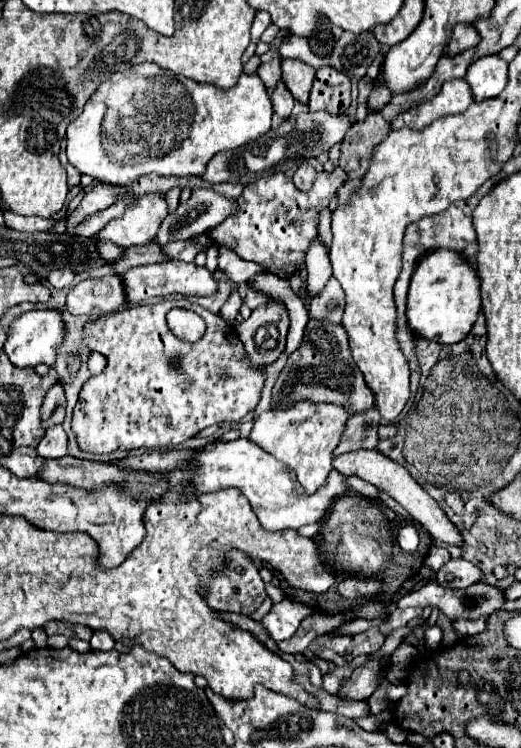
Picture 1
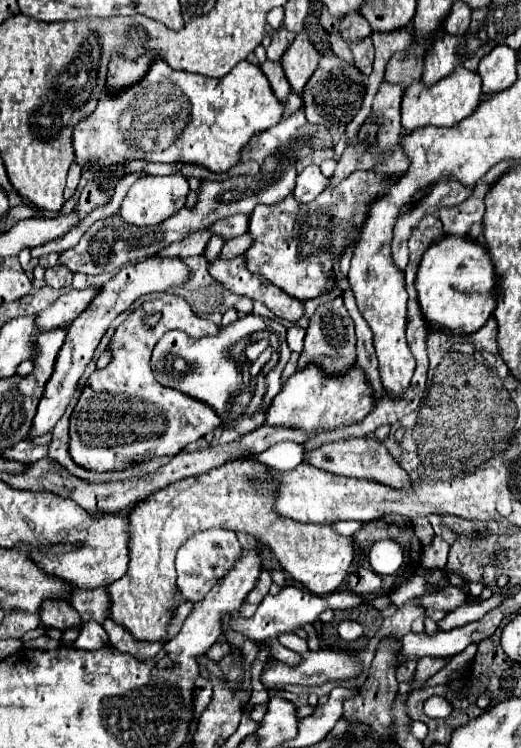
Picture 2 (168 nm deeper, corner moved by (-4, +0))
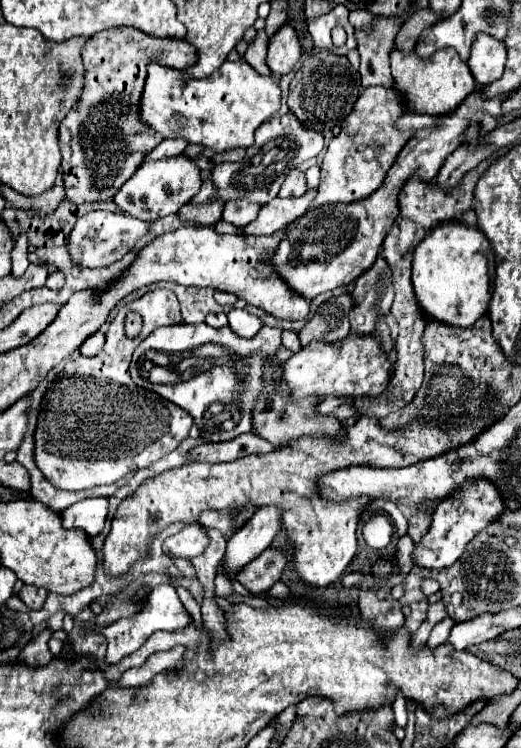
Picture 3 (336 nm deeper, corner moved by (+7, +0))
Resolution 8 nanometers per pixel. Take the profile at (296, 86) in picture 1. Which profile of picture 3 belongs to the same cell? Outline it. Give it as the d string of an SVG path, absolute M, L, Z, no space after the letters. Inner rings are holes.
M287 23L277 31L277 35L269 39L267 65L275 77L283 77L293 71L299 57L301 57L301 45L299 45L297 33Z

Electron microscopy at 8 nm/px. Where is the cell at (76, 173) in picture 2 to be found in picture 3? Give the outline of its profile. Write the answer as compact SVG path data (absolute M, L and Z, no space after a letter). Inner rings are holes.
M59 173L53 189L49 189L41 197L35 197L33 203L25 205L25 209L33 209L39 215L45 215L45 213L51 213L51 209L57 209L57 205L61 203L61 199L65 199L65 185L63 185L63 175Z

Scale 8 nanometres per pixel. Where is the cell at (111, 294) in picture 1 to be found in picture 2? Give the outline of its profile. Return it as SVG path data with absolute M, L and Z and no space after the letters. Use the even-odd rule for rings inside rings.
M88 287L82 291L62 293L54 305L36 315L36 329L50 331L62 325L70 325L90 305L92 297L96 297L98 291L100 291L98 287Z

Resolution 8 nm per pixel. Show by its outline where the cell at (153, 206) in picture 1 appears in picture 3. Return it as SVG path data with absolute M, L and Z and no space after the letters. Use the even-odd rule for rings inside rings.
M171 157L165 161L145 163L137 169L137 173L117 191L113 201L123 213L133 217L141 217L143 221L157 221L165 215L177 213L181 205L185 205L201 187L199 169L187 157Z

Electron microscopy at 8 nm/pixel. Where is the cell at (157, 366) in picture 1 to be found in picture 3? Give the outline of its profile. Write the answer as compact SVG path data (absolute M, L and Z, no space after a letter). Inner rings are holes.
M169 289L149 291L119 309L109 325L107 343L97 357L79 357L67 363L57 381L47 389L35 433L35 463L57 489L77 491L111 485L127 473L149 467L189 437L193 417L157 393L137 387L129 375L135 347L155 327L179 323L183 319L175 293ZM129 311L141 313L145 321L137 339L127 339L123 331L123 319Z

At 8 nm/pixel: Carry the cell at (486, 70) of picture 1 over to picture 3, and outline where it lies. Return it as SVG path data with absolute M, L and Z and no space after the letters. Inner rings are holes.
M481 33L473 43L467 65L479 85L489 85L501 79L505 67L505 43Z

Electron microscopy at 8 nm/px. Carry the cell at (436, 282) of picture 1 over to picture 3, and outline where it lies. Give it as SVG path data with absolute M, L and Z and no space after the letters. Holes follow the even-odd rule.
M449 221L449 225L433 229L413 251L413 289L419 307L441 323L471 327L487 313L491 301L491 255L491 245L477 227Z

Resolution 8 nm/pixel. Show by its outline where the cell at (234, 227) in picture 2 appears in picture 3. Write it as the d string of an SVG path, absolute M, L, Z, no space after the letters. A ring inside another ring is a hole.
M229 201L229 205L225 205L223 209L223 221L233 223L235 227L243 227L249 221L253 221L259 213L261 205L251 205L249 201Z

